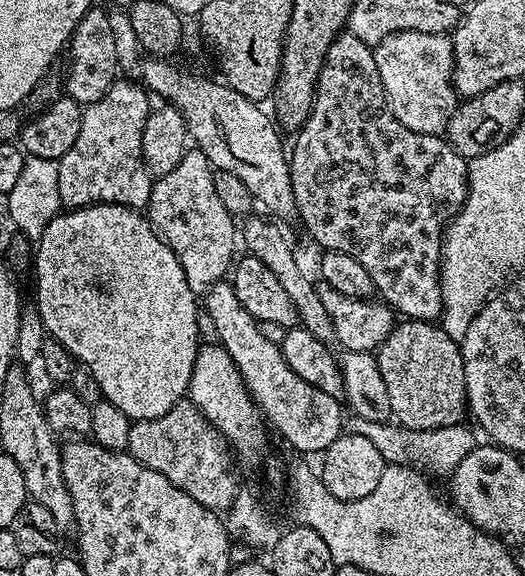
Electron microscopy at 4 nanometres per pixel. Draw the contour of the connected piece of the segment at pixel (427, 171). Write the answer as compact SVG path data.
M348 33L338 37L329 49L329 56L325 59L324 67L321 68L319 90L313 110L310 112L308 122L298 135L301 136L298 137L297 144L291 147L289 172L295 189L300 222L305 222L305 227L313 234L314 241L325 251L338 251L355 257L355 261L359 261L359 265L363 265L363 269L367 269L367 273L371 273L374 288L379 292L380 298L388 303L398 316L405 315L401 317L406 320L440 320L442 312L445 310L445 301L441 292L443 244L447 236L447 228L465 208L465 202L469 200L469 163L466 159L450 145L448 138L427 133L415 133L411 129L407 129L407 125L403 125L403 121L399 121L395 117L395 113L389 108L389 98L385 96L374 48L368 47L363 41L354 39Z

